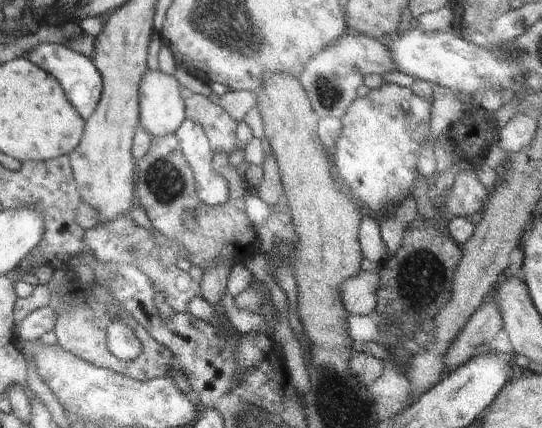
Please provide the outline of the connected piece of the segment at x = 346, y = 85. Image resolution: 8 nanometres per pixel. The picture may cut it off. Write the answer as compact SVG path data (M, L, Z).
M348 31L317 55L313 55L300 72L298 81L319 118L341 119L356 99L356 90L364 84L364 76L373 73L383 75L385 72L403 73L396 66L388 48L375 37Z

